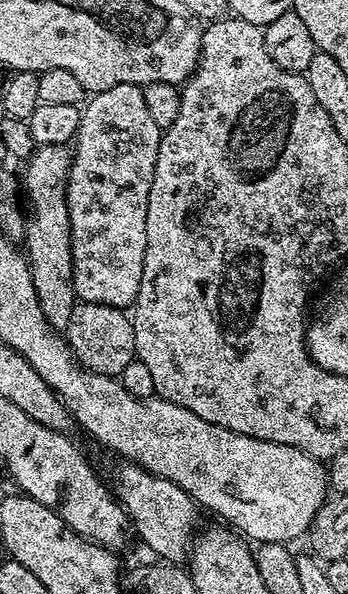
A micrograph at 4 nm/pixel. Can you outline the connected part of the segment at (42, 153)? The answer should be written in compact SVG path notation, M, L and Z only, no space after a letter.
M65 144L37 146L32 156L23 164L22 195L26 200L26 230L23 248L28 266L32 268L34 291L42 305L42 313L50 326L61 333L67 332L70 313L77 305L72 264L72 238L70 213L66 201L68 170L72 164L72 151Z

